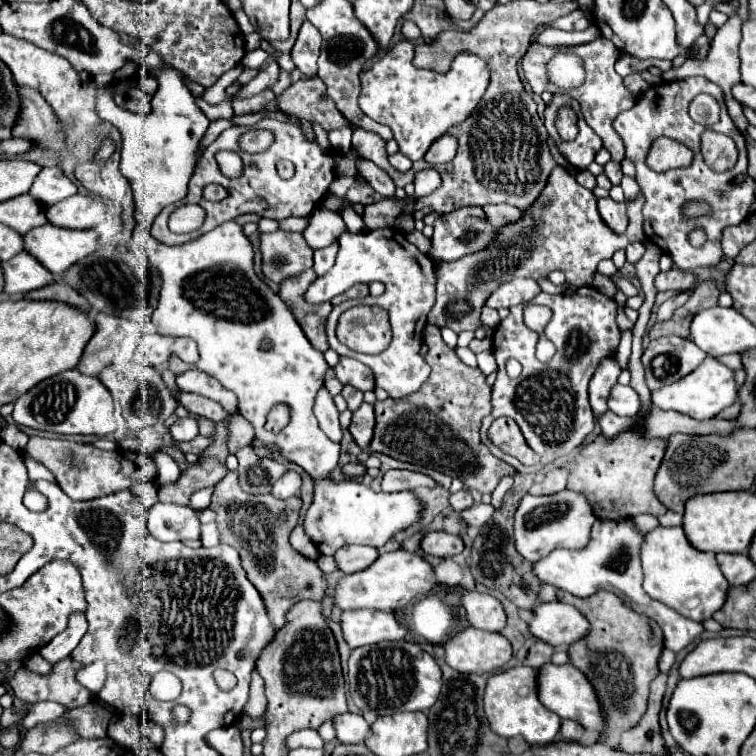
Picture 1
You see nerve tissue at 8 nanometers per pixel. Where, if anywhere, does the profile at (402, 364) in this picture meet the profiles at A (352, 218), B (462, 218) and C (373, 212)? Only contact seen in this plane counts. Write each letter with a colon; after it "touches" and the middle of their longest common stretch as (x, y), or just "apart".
A: touches (356, 233)
B: touches (429, 258)
C: touches (380, 228)

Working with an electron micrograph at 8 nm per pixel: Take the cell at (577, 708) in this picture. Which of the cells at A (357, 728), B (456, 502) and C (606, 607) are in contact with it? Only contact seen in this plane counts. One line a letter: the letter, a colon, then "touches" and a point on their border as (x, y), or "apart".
A: apart
B: apart
C: touches (595, 691)

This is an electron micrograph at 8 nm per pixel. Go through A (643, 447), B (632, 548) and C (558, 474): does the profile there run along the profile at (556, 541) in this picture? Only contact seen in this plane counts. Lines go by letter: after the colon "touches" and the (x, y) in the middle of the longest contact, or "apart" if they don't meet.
A: touches (586, 498)
B: touches (569, 548)
C: touches (545, 494)

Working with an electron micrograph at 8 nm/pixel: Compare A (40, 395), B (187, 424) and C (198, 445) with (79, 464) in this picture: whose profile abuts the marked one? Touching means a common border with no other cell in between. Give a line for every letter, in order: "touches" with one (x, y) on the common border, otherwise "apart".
A: touches (58, 435)
B: apart
C: apart

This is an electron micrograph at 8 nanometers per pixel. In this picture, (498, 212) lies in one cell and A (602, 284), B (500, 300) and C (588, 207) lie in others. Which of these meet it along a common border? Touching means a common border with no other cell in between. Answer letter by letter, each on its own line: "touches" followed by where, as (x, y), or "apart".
A: apart
B: apart
C: touches (511, 223)

